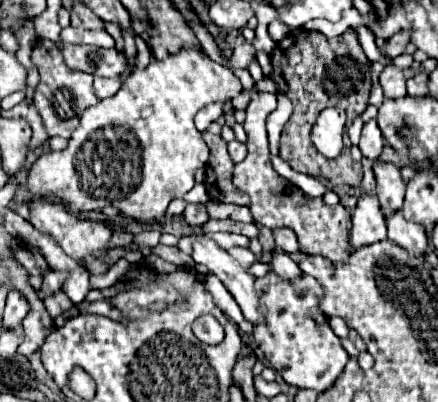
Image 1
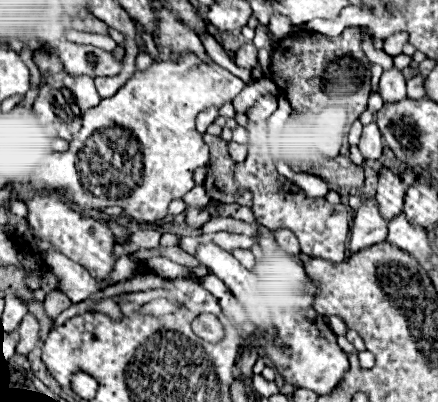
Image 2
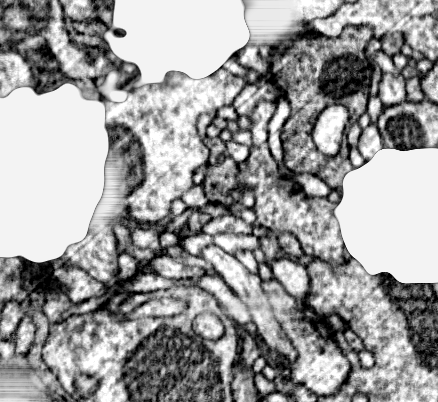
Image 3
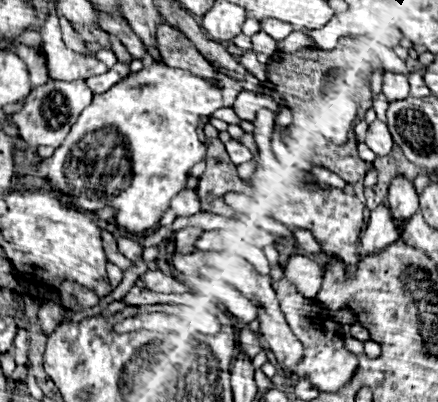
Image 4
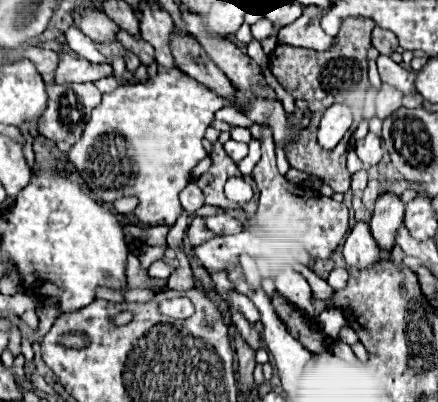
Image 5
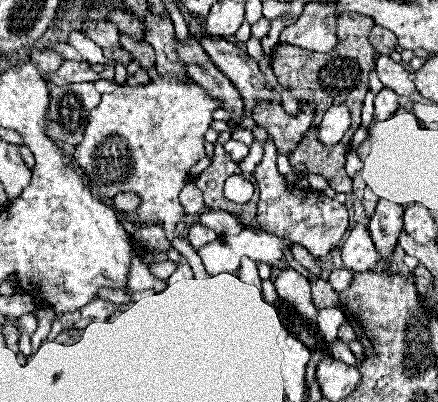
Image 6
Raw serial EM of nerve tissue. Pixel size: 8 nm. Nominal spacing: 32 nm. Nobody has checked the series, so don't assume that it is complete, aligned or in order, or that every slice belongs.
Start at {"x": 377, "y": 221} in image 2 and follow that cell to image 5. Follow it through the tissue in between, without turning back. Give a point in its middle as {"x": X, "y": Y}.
{"x": 361, "y": 250}

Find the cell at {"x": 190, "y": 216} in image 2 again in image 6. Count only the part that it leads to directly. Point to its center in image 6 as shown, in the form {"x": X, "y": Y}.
{"x": 198, "y": 236}

